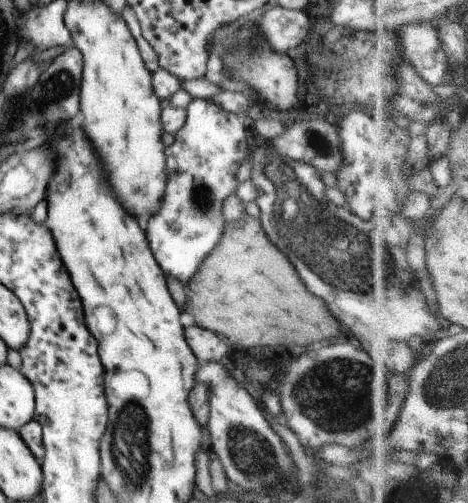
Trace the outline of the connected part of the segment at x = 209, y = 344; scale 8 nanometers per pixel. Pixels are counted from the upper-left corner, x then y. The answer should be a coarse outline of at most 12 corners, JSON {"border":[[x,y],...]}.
{"border":[[187,327],[187,343],[199,363],[220,363],[235,352],[217,333]]}

